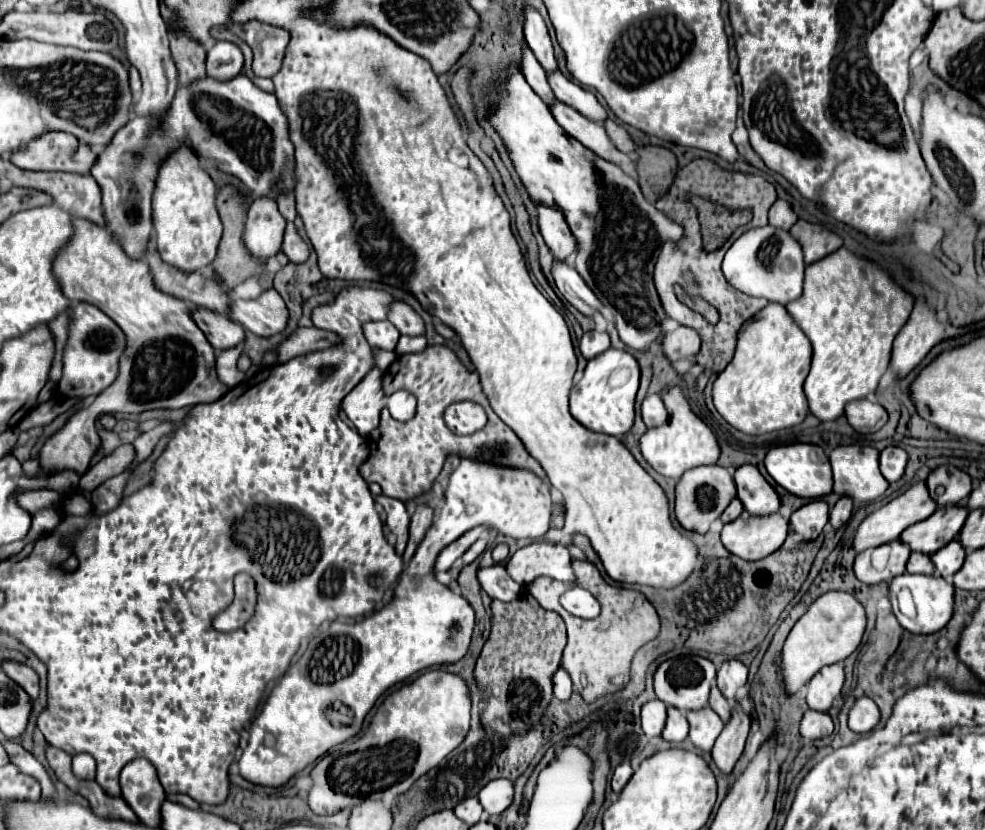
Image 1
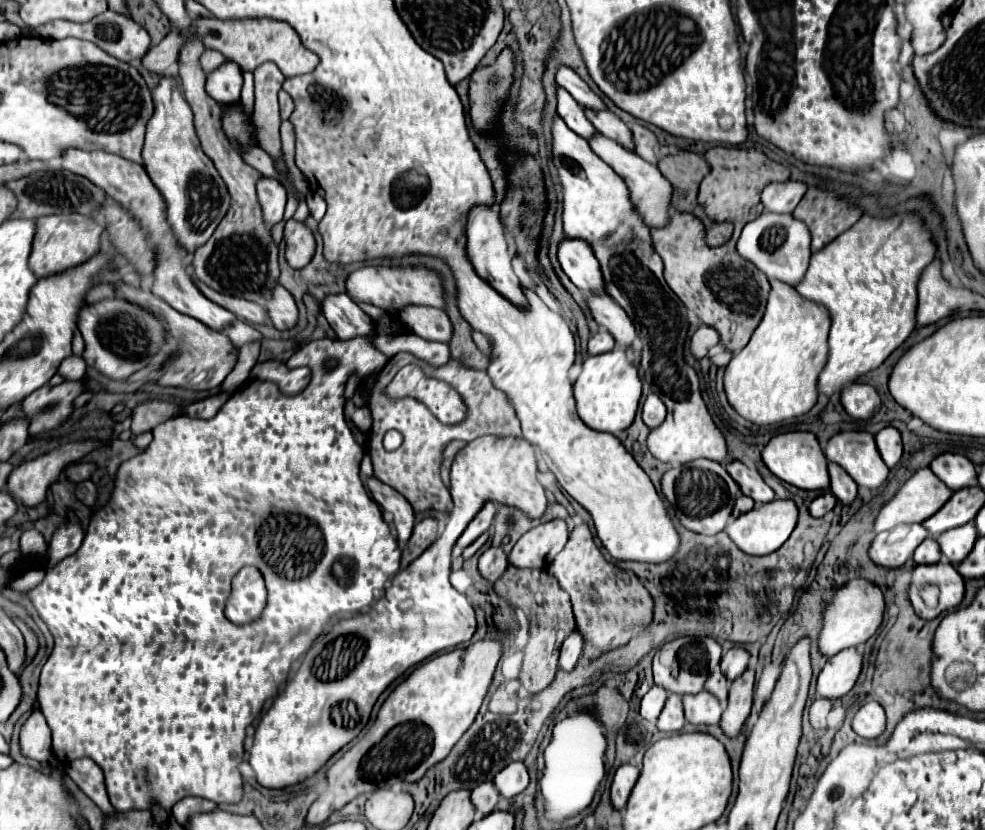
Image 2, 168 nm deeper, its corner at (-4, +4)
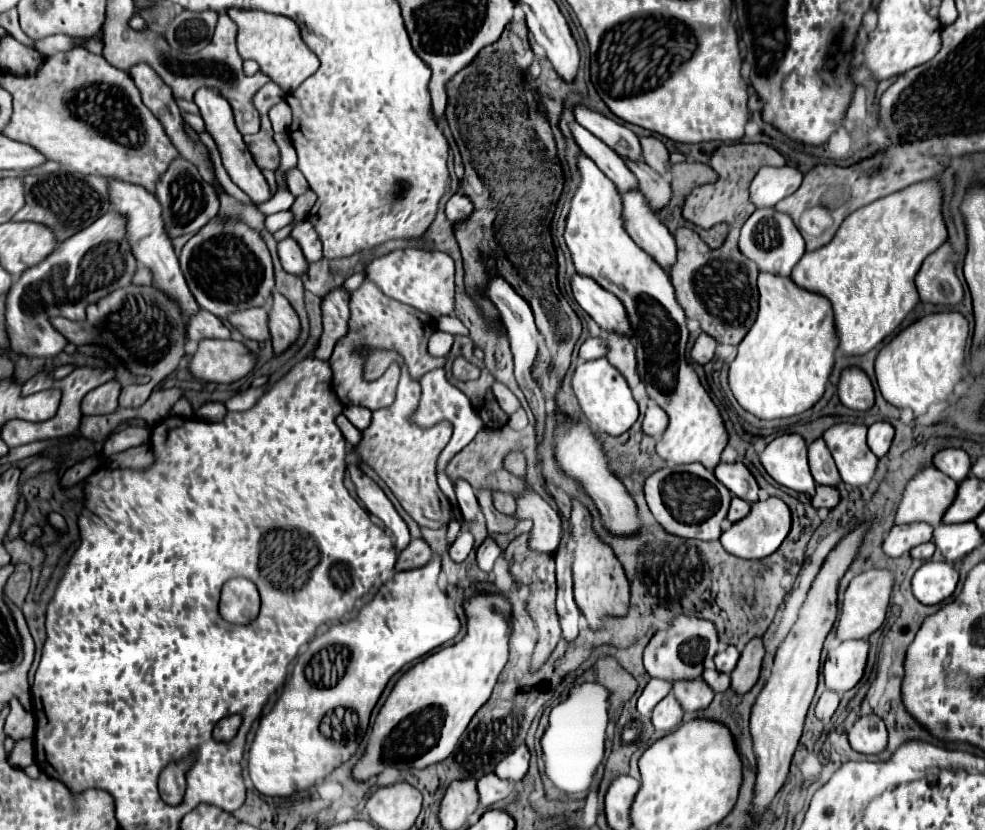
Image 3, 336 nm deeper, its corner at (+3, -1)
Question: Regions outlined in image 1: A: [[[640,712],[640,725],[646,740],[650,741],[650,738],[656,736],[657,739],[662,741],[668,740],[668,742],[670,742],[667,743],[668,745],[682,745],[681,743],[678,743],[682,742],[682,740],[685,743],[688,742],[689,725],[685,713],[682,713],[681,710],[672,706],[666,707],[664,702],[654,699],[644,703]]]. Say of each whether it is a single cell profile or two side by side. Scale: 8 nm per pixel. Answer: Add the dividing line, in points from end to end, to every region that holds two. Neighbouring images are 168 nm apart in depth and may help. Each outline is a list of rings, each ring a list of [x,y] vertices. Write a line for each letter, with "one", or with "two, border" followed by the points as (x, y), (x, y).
A: two, border (667, 707), (665, 723), (661, 730), (660, 738)

